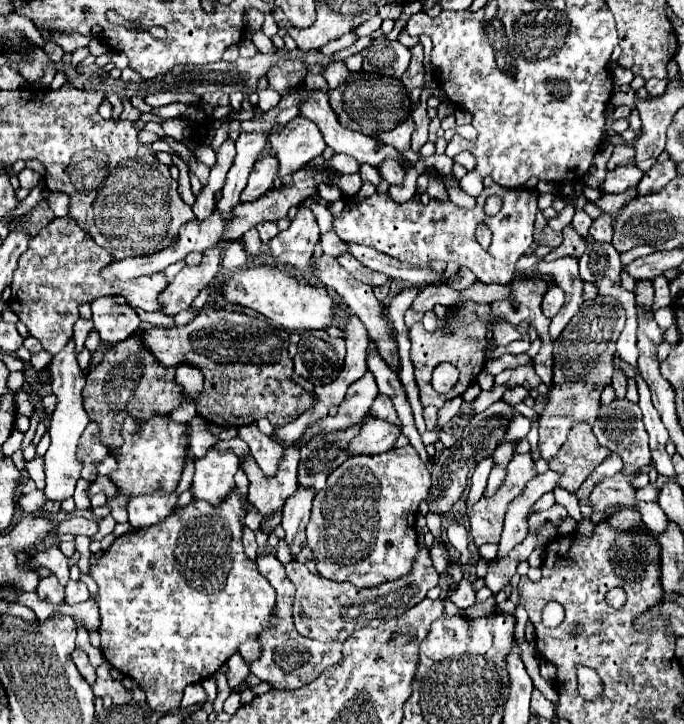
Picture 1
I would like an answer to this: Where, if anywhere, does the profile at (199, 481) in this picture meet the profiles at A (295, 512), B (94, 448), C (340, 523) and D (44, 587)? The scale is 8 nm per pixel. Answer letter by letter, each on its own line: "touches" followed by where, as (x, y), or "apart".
A: apart
B: apart
C: apart
D: apart

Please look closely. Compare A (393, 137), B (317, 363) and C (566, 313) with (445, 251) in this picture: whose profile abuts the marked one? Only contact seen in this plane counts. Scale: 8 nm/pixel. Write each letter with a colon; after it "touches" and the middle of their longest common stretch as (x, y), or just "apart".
A: apart
B: apart
C: touches (518, 259)

